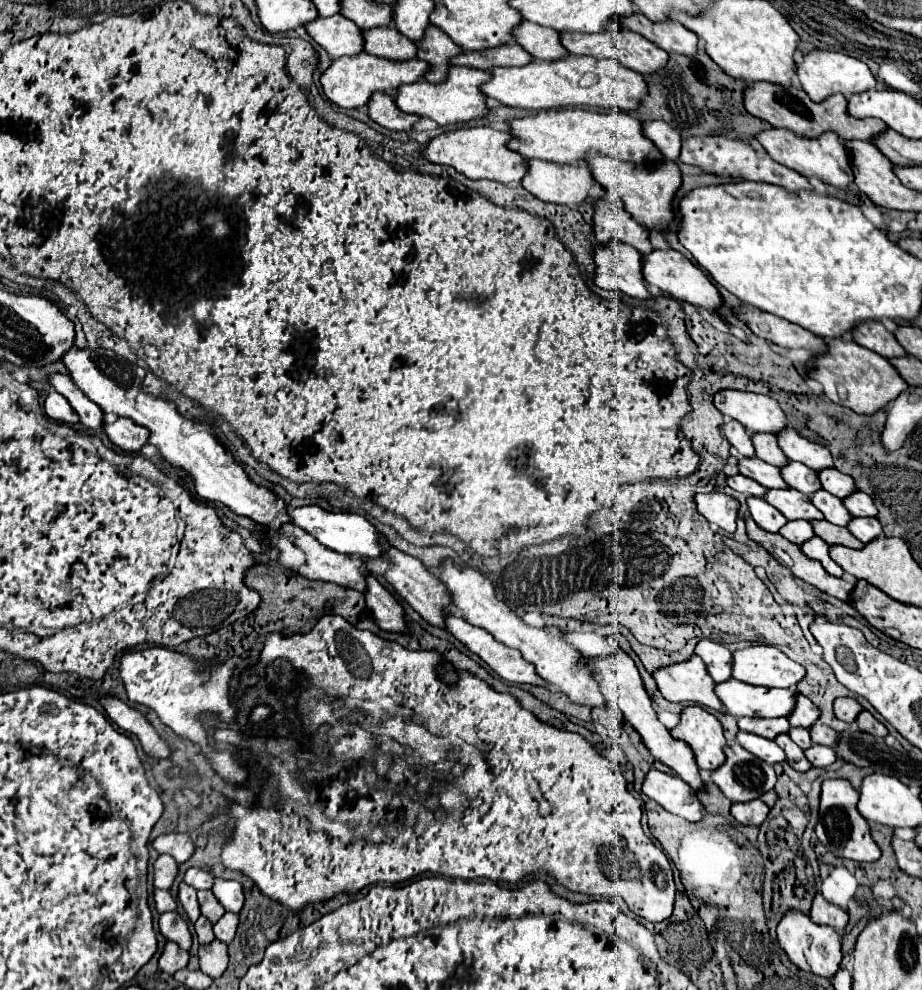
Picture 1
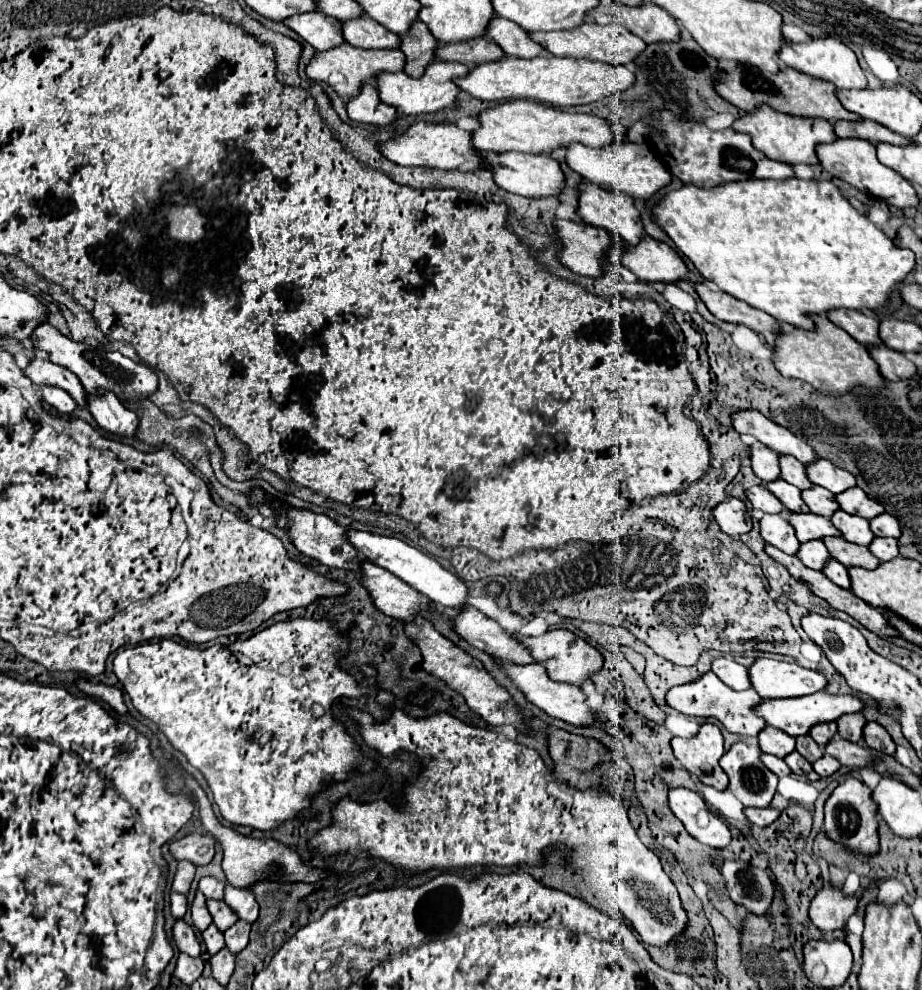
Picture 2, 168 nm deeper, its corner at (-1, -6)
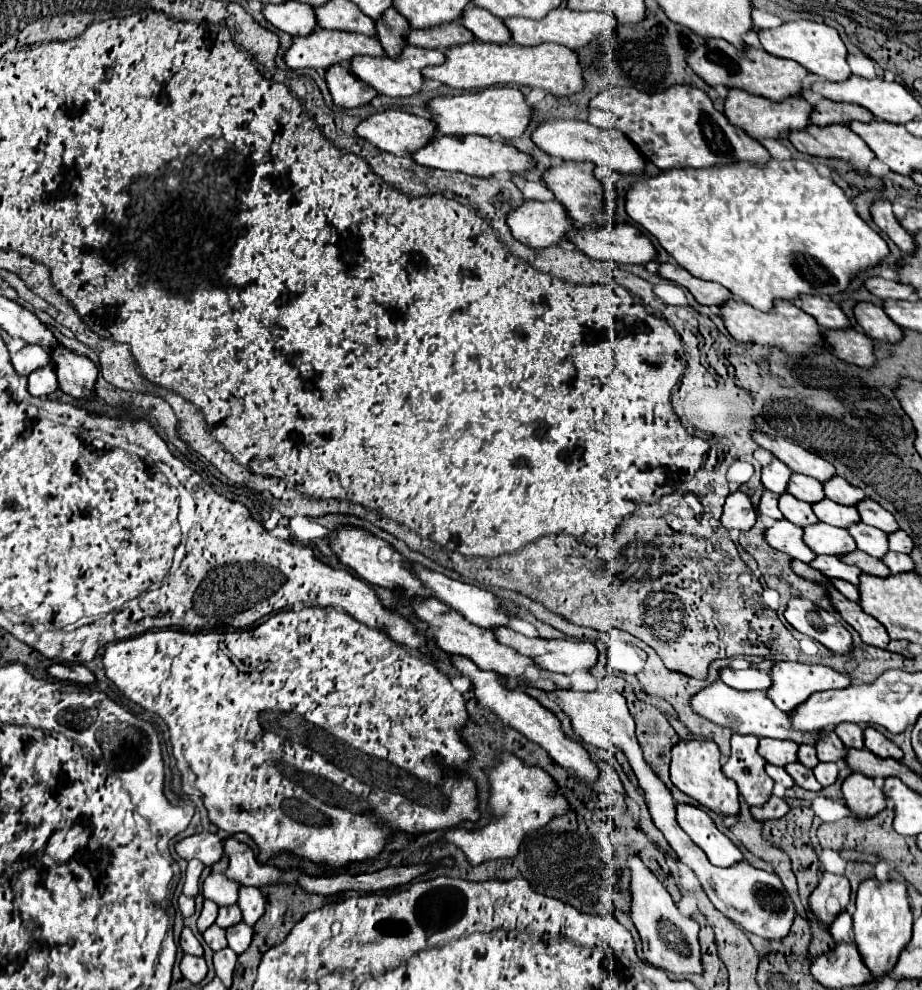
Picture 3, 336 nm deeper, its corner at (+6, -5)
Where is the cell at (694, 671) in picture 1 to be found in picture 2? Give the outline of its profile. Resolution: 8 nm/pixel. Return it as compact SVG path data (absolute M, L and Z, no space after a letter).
M712 671L700 675L696 681L672 687L666 693L666 703L684 715L716 717L730 733L736 733L736 735L758 735L758 731L762 731L762 727L766 727L762 723L762 719L758 719L758 715L752 713L754 703L760 703L760 695L752 689L746 689L746 691L730 689Z

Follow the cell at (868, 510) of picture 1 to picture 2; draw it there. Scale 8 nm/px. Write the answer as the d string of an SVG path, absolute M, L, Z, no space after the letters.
M880 513L872 519L868 519L868 523L870 523L870 529L876 537L898 537L900 535L898 521L888 513Z

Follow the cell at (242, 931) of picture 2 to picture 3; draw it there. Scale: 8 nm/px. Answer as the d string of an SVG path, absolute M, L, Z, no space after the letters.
M239 922L227 930L227 940L231 950L235 950L237 954L243 954L253 940L253 928L247 926L245 922Z

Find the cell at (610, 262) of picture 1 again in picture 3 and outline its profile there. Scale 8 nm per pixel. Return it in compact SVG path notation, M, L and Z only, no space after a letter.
M525 200L507 214L507 224L513 236L531 248L559 244L573 228L567 212L557 200Z

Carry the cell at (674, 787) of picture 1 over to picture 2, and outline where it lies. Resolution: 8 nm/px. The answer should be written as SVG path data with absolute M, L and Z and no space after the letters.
M674 787L668 791L668 805L670 805L670 811L684 823L686 831L698 839L700 843L704 845L710 845L710 847L716 847L716 849L722 849L730 843L730 829L724 821L720 821L712 811L710 811L706 803L702 801L702 797L690 789L684 789L684 787Z

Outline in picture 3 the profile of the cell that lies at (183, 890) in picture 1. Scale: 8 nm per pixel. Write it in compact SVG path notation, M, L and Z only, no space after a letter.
M205 900L205 904L203 904L203 912L201 912L199 920L197 920L197 928L199 928L199 932L205 932L205 930L215 922L215 918L217 918L217 910L219 910L219 906L215 906L215 902Z

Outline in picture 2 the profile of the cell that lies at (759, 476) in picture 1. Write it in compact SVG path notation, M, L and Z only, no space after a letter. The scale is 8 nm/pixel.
M784 479L766 481L766 483L762 483L762 487L766 487L768 491L772 491L784 503L786 509L790 509L790 511L808 511L806 503L802 503L802 497L800 497L798 487L786 483Z

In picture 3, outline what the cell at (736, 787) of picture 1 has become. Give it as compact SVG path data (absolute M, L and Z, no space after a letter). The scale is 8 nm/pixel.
M731 736L731 756L723 766L723 774L731 778L749 806L759 806L771 798L773 780L765 772L767 760L757 752L757 736Z

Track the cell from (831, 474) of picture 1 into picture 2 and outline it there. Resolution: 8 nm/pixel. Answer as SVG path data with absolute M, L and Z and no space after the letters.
M850 487L842 493L838 493L836 501L838 501L842 511L860 515L864 519L872 519L874 515L880 515L884 511L884 507L880 503L872 501L860 487Z

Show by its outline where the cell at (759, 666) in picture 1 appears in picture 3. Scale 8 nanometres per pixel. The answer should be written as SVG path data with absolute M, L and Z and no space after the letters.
M777 662L771 670L771 678L773 684L767 696L775 700L775 706L781 710L795 710L815 692L847 688L851 684L851 678L829 666L799 662Z

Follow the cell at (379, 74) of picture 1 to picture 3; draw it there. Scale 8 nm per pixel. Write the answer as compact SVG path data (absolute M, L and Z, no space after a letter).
M315 30L307 36L293 36L293 42L289 50L285 52L283 60L289 68L313 68L313 70L327 70L327 66L333 66L341 60L351 60L355 54L363 56L383 56L383 48L379 46L377 38L355 34L355 32L343 32L343 30Z

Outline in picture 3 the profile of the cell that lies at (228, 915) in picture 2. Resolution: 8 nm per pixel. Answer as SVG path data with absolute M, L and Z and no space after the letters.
M223 906L223 908L219 908L219 916L217 916L217 926L221 926L221 928L231 928L231 926L235 926L235 924L239 924L241 922L241 910L239 910L239 906Z

